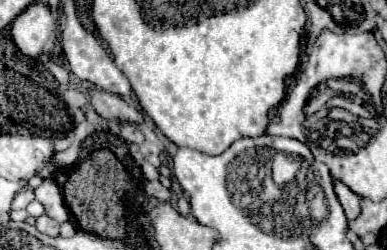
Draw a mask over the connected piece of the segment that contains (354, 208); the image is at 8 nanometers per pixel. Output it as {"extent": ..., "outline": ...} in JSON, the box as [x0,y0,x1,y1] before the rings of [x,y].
{"extent":[335,181,361,221],"outline":[[[335,181],[335,193],[337,193],[337,197],[339,197],[339,201],[341,201],[343,209],[345,209],[347,219],[351,221],[351,219],[359,217],[359,213],[361,213],[361,197],[355,195],[355,193],[353,193],[347,185],[343,185],[341,181]]]}

